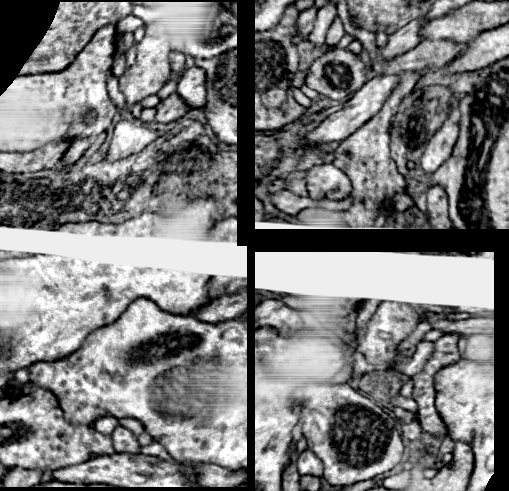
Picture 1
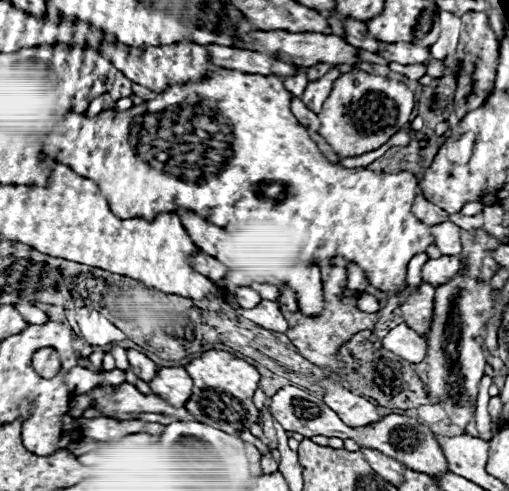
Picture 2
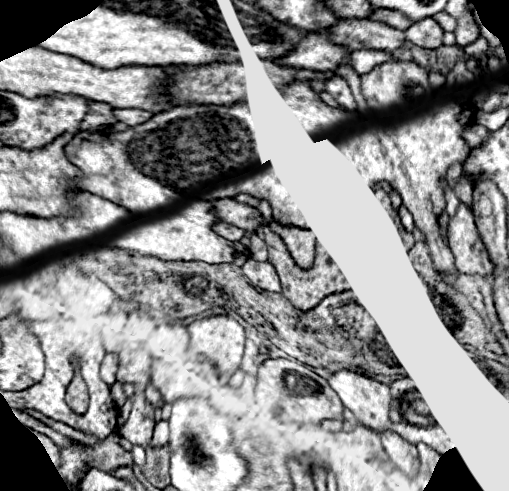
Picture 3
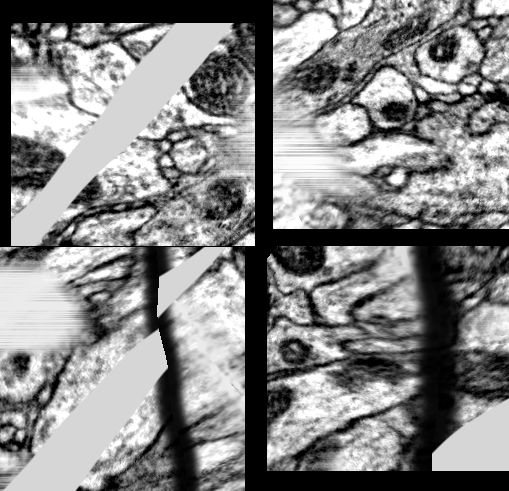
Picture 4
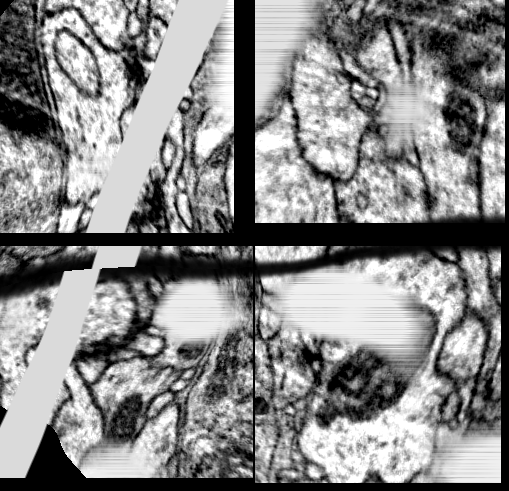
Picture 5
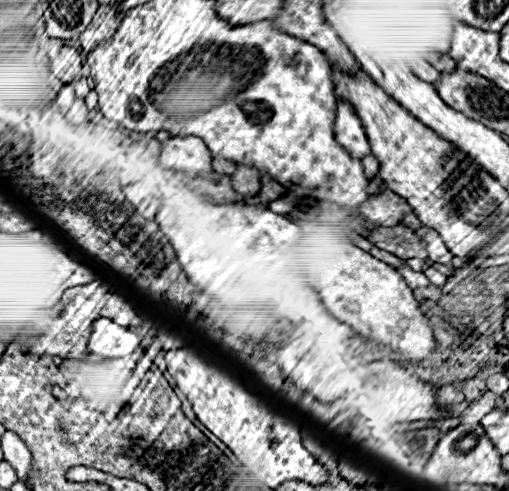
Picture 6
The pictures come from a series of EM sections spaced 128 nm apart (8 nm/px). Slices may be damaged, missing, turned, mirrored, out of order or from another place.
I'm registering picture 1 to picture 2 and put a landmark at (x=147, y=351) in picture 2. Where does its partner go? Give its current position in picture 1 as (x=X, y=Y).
(x=170, y=128)

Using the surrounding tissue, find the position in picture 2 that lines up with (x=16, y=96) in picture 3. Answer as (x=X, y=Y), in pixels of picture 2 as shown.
(x=63, y=67)

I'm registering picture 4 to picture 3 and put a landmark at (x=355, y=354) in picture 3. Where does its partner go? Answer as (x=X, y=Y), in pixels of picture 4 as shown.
(x=201, y=241)

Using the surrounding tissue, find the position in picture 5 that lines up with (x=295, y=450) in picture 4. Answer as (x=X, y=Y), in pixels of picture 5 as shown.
(x=483, y=95)

